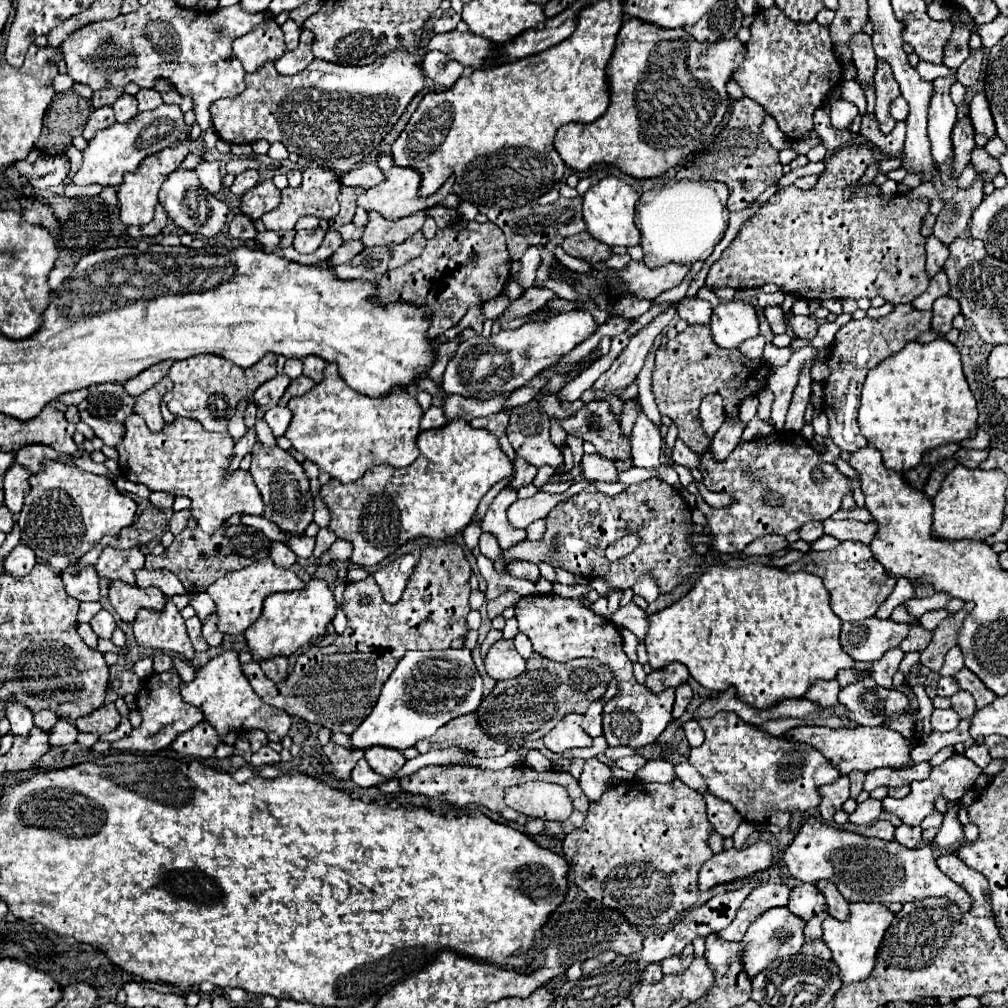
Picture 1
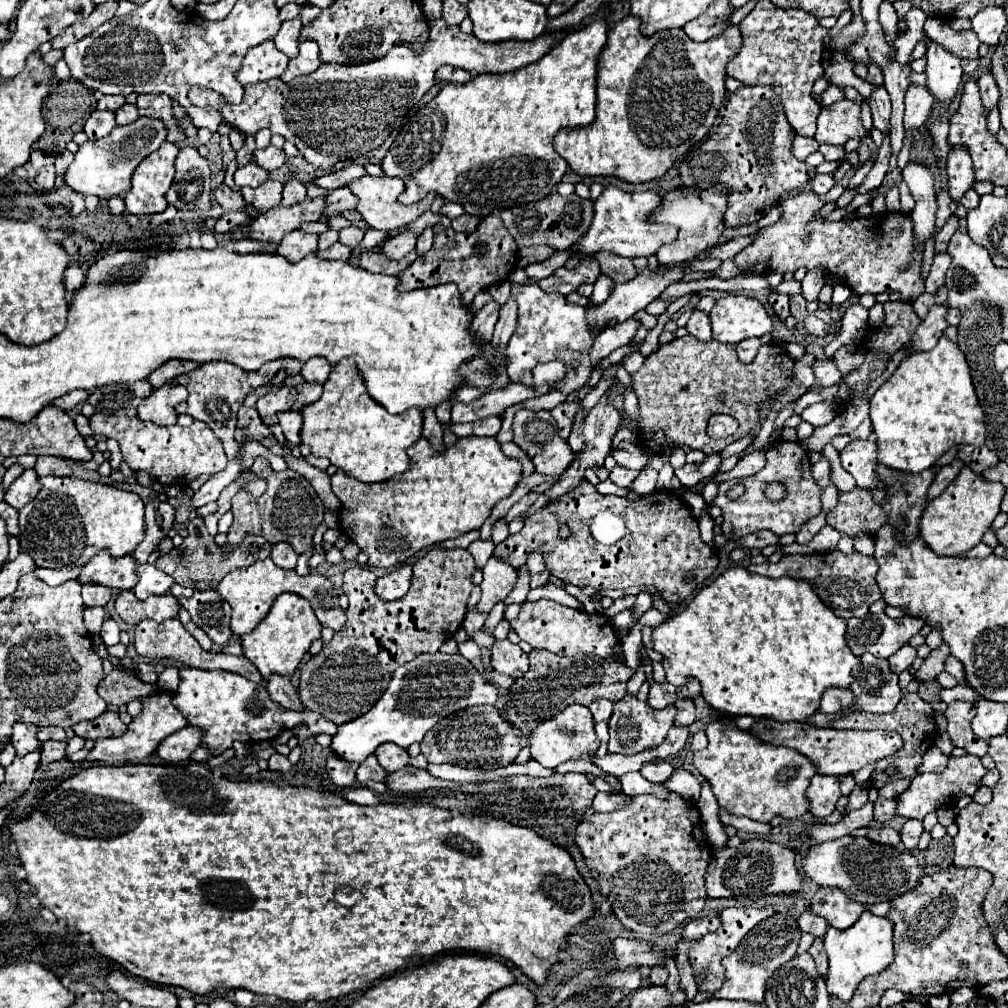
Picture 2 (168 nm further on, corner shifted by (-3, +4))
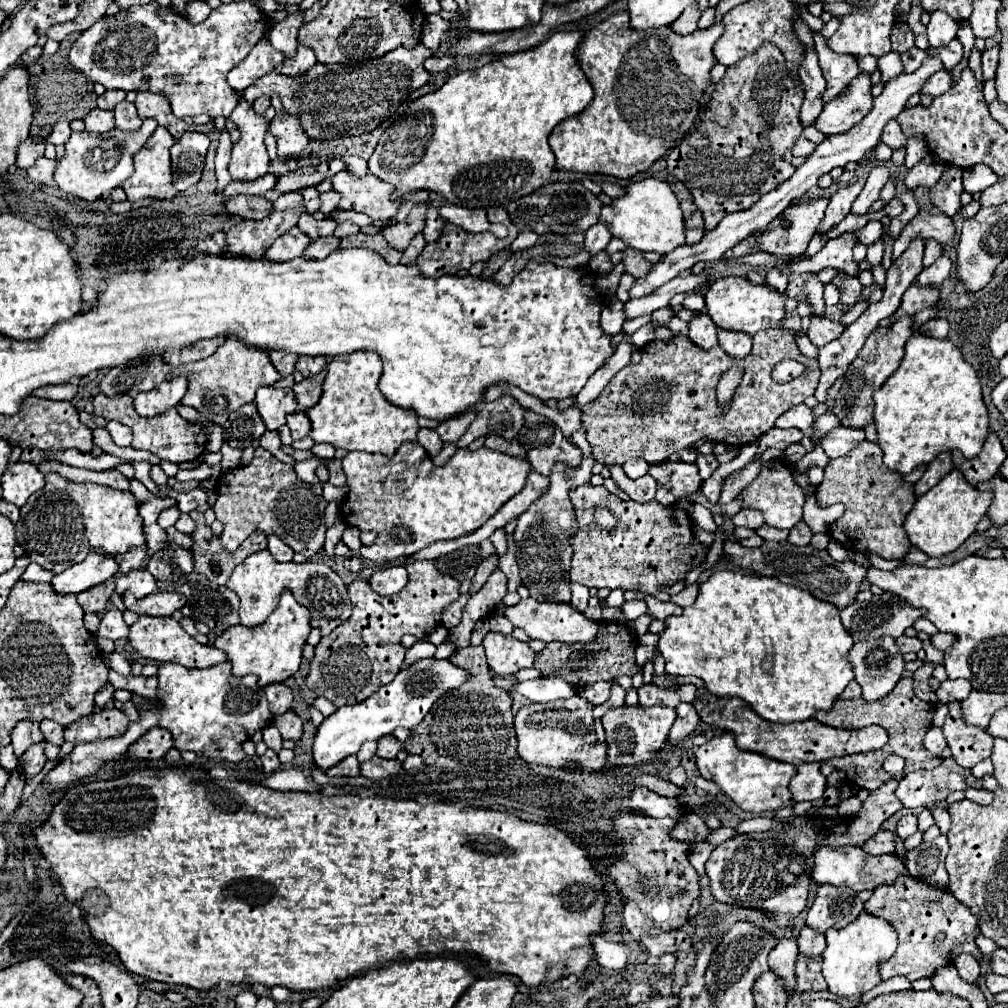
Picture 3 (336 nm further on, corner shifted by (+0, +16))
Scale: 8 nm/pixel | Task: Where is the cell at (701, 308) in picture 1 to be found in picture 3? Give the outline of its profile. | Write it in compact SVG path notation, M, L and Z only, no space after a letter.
M695 312L689 320L687 336L701 348L713 348L717 344L717 326L707 312Z

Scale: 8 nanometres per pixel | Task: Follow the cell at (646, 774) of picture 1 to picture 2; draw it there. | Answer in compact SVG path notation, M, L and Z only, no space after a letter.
M674 770L672 778L666 782L666 788L680 794L688 802L696 802L700 798L700 782L686 770Z

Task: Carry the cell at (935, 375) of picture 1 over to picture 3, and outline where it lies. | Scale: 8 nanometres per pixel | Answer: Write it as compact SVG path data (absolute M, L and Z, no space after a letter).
M915 332L907 340L901 366L875 390L873 402L873 418L879 432L877 444L883 450L883 462L889 470L901 474L909 474L915 466L929 464L941 452L955 448L973 458L989 434L989 416L977 372L947 338L939 340Z

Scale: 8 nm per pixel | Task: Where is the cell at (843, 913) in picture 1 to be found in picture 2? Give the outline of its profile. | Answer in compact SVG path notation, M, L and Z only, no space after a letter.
M818 888L812 898L812 912L822 916L828 926L846 930L860 918L864 906L850 900L844 892L838 892L838 888Z

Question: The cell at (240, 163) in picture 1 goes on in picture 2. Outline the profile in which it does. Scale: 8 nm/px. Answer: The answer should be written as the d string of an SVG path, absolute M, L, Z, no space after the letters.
M268 146L264 150L256 150L254 152L254 160L258 160L258 166L262 166L262 168L272 172L272 170L278 170L288 158L286 158L286 154L280 148Z

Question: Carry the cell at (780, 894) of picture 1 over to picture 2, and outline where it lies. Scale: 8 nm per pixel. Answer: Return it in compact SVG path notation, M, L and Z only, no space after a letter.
M762 906L762 908L726 908L720 912L720 928L716 932L708 932L706 936L702 936L698 942L694 942L694 946L690 948L690 962L692 962L692 970L694 976L696 974L704 974L704 980L698 988L698 992L706 992L706 994L714 994L716 990L722 988L724 984L724 968L720 966L724 956L730 956L730 952L734 952L734 948L740 944L740 940L746 936L746 932L750 932L750 928L754 928L758 922L770 918L774 914L772 906Z

